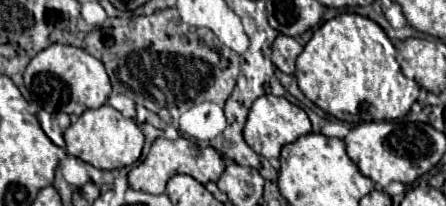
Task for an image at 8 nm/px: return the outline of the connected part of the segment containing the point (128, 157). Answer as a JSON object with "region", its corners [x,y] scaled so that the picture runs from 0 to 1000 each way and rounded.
{"region":[[[233,505],[224,524],[193,534],[143,641],[143,680],[148,680],[152,748],[206,796],[220,825],[260,825],[260,816],[296,806],[314,767],[318,709],[323,709],[323,641],[314,631],[314,612],[300,583],[278,573],[247,505]]]}

